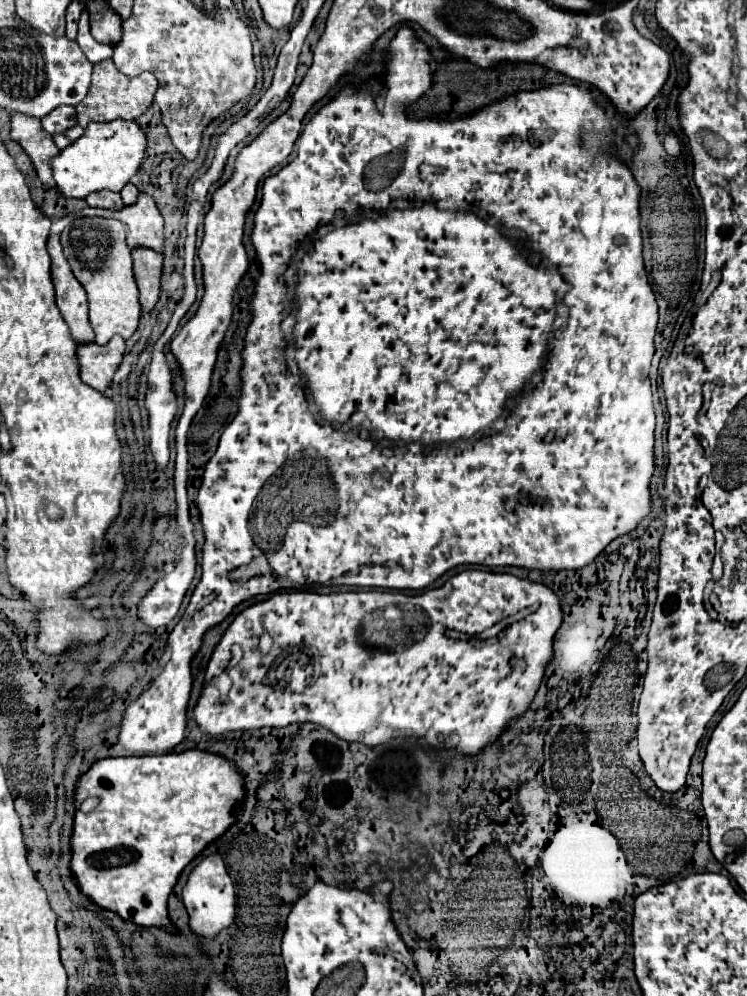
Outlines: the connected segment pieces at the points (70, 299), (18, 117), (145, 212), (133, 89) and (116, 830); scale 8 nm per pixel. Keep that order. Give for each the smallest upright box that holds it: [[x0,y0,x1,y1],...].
[[47,234,95,342],[9,114,59,188],[113,192,163,252],[77,60,157,126],[69,750,243,930]]

